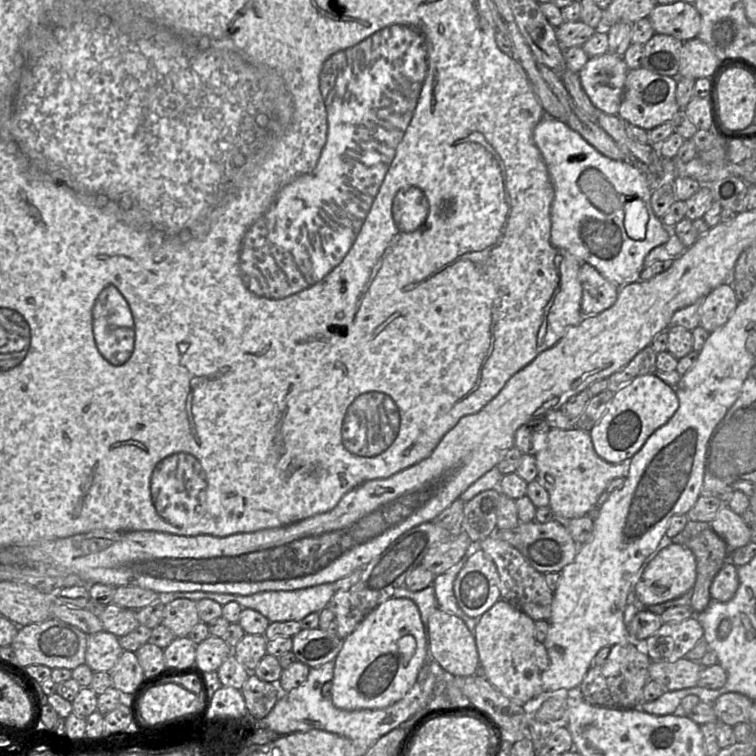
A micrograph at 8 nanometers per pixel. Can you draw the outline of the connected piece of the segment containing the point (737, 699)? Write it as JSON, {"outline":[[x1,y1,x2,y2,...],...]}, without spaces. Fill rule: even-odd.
{"outline":[[729,692,718,697,712,703,712,708,718,722,734,727,738,723,749,722,752,703,745,695]]}

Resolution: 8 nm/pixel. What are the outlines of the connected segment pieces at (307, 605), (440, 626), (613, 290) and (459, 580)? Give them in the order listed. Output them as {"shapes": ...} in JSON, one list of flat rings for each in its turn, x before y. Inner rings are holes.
{"shapes":[[[325,583,294,591,264,591,248,596,211,592,174,592,160,595,160,601,163,602,165,605,165,603,168,603,167,599,183,597,194,602,197,602,202,599,210,599,219,603,221,606,229,602,236,602,242,608,248,608,259,612,264,617,266,617,269,620,269,622,300,622,310,613,320,612,322,609,324,609,328,605,334,593,335,591,333,588,333,583]],[[436,608,427,625,430,659,436,662,448,676,472,676,479,673,479,655,474,634,457,616]],[[580,264,579,280,582,285,581,312,584,316,599,314,616,302,620,287,610,283,591,265]],[[474,545,454,581,459,607,469,617,479,619,500,597,500,578,493,560]]]}

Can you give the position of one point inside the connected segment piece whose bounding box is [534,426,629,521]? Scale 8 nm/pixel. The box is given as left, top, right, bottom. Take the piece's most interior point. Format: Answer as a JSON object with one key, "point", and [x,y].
{"point":[574,476]}

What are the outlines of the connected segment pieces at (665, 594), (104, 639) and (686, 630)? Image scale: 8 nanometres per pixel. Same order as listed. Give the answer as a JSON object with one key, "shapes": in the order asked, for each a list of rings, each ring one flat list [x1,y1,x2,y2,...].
{"shapes":[[[671,543,657,553,635,586,637,599,643,605,656,605,677,599,693,590,696,582,696,558,684,545]],[[103,630,87,636,85,664,93,672,109,672,116,664,123,649,118,637]],[[697,616,675,623,663,623,659,630,642,642,651,661,675,662,684,658,703,639,703,627]]]}

